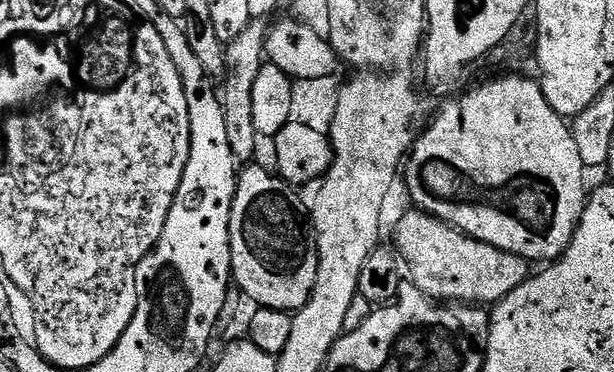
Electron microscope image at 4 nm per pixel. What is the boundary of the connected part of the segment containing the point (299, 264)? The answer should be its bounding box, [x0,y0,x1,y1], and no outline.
[229,164,319,312]

